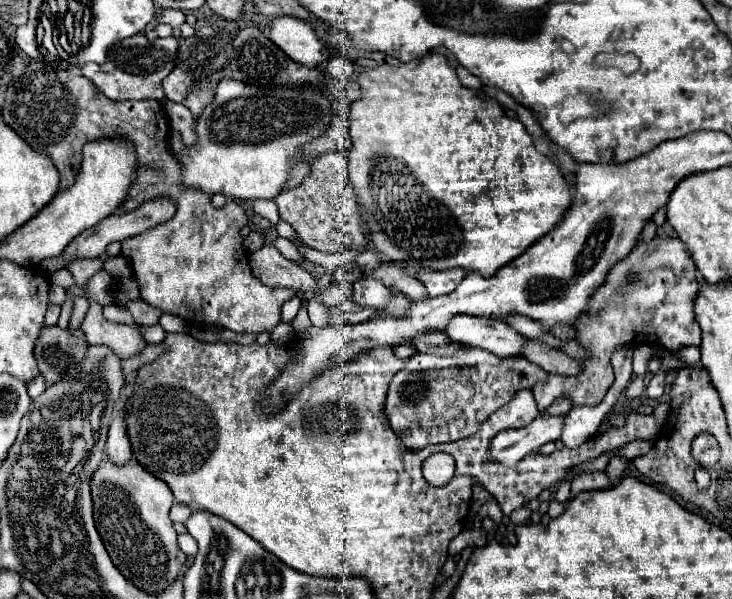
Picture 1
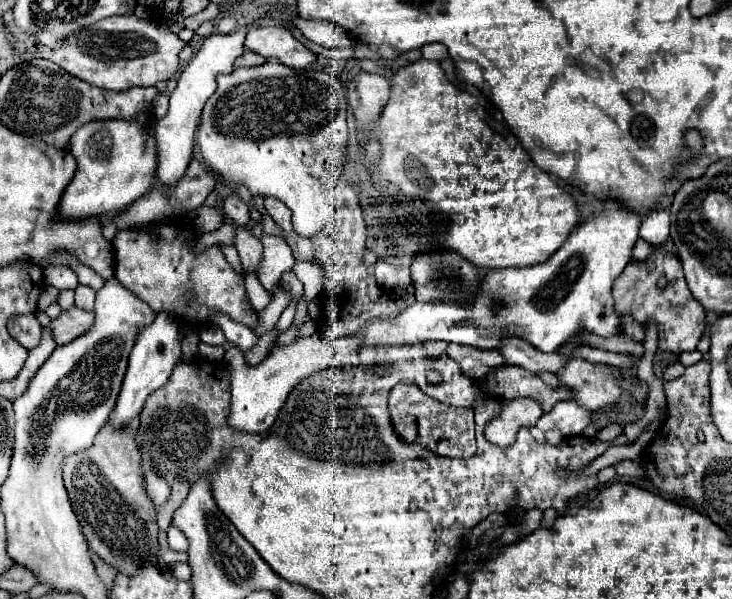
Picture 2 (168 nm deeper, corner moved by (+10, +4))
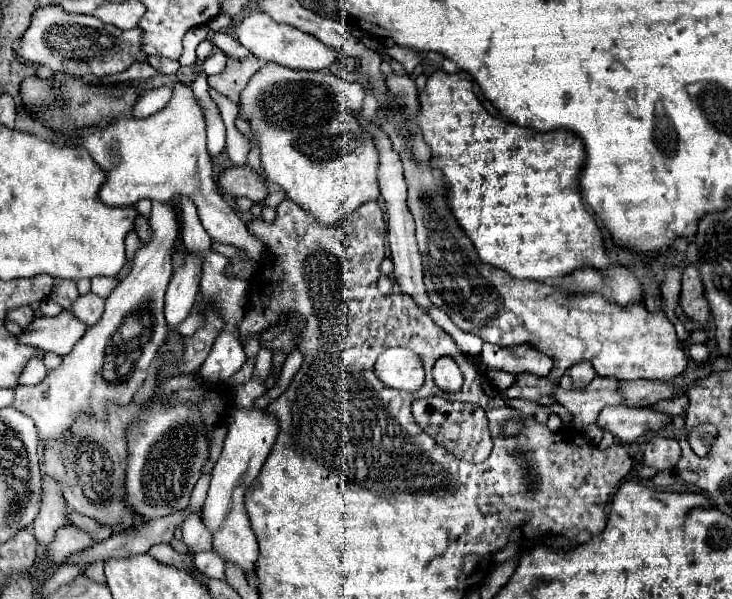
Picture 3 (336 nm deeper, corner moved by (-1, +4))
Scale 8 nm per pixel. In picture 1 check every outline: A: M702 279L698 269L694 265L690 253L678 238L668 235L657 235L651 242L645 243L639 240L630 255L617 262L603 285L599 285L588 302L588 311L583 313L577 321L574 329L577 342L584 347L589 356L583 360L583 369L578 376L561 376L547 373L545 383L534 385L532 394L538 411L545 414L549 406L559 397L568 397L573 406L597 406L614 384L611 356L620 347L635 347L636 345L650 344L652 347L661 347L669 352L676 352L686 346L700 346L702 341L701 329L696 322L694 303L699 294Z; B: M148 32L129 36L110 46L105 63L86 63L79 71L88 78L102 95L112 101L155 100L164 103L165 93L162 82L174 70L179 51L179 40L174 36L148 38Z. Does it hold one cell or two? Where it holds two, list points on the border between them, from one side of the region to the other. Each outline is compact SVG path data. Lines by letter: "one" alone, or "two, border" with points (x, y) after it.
A: one
B: one

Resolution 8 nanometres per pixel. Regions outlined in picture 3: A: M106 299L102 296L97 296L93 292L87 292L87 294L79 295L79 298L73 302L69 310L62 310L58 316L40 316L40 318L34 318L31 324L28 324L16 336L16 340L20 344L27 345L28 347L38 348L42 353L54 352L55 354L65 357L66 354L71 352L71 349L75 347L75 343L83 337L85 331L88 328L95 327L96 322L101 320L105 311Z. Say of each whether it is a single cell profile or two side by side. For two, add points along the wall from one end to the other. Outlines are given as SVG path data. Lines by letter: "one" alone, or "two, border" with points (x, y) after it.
A: two, border (68, 310), (78, 319), (88, 327)

